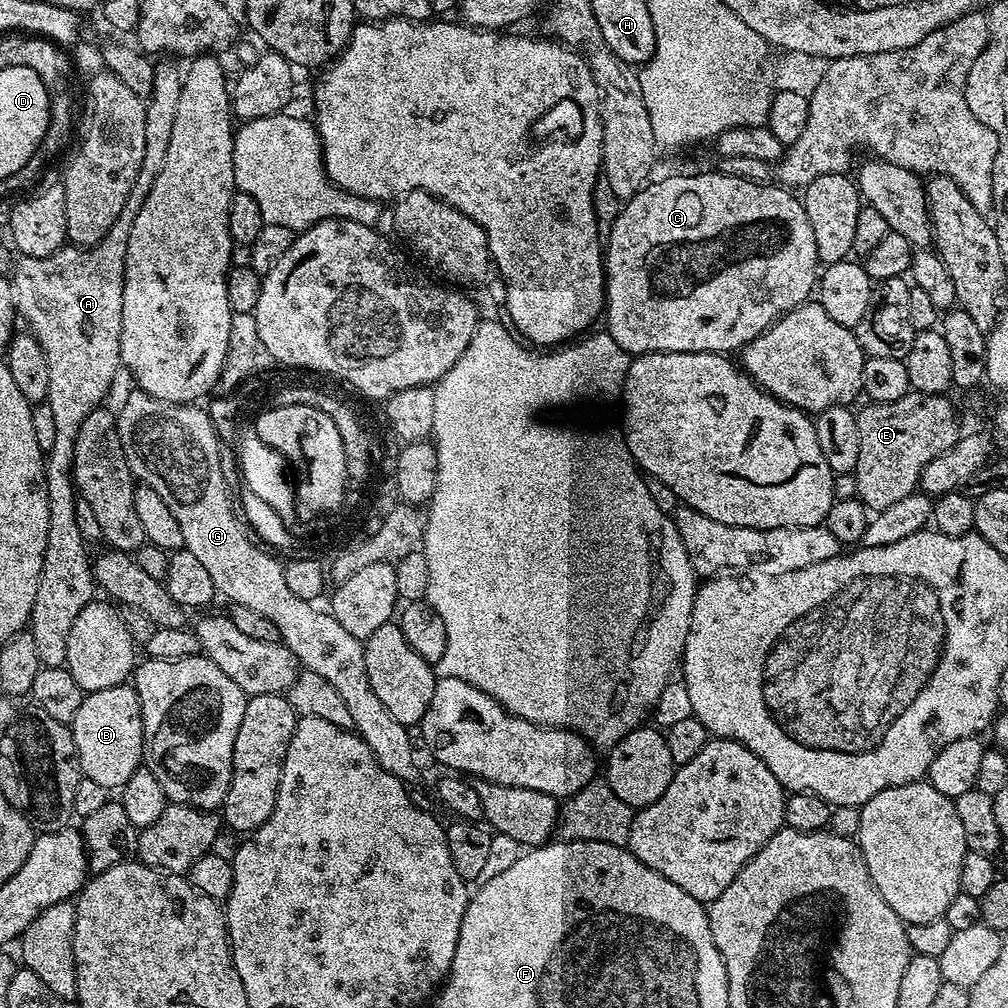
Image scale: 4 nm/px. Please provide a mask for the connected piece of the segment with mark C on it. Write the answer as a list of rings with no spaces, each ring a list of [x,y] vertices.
[[[717,170],[711,172],[700,172],[697,176],[668,176],[665,180],[653,179],[651,182],[645,183],[644,187],[636,193],[621,207],[620,212],[616,216],[616,221],[612,223],[612,227],[606,232],[606,247],[604,248],[604,298],[606,301],[606,320],[608,316],[607,335],[614,338],[614,342],[618,342],[618,346],[622,346],[622,350],[631,354],[633,357],[641,356],[647,352],[719,352],[721,354],[732,354],[737,350],[743,349],[745,344],[751,342],[754,338],[758,338],[758,334],[762,334],[768,327],[784,316],[790,310],[794,310],[798,305],[805,303],[815,293],[818,283],[818,269],[821,267],[818,258],[818,246],[814,246],[814,232],[810,230],[810,218],[806,218],[806,210],[803,203],[799,199],[796,200],[791,191],[783,186],[777,186],[775,183],[760,183],[758,181],[750,181],[742,177],[727,177],[726,174]]]

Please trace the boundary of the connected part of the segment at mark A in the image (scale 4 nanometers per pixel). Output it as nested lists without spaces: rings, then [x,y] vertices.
[[[156,64],[152,94],[146,100],[146,154],[138,178],[126,198],[126,206],[122,206],[122,214],[118,214],[107,234],[91,246],[65,246],[44,258],[20,256],[10,276],[16,311],[28,323],[25,324],[27,331],[38,338],[50,366],[46,409],[52,415],[52,449],[47,449],[44,461],[50,526],[30,621],[38,658],[46,668],[65,667],[70,629],[79,620],[84,607],[92,603],[98,588],[92,575],[92,560],[88,556],[89,545],[85,544],[78,530],[78,489],[72,475],[75,439],[86,416],[105,403],[104,395],[111,390],[116,371],[122,368],[122,286],[130,226],[134,226],[134,218],[138,218],[138,210],[142,210],[142,202],[146,202],[146,194],[150,194],[150,186],[154,186],[154,178],[158,178],[166,162],[166,150],[170,150],[170,133],[174,131],[174,114],[178,114],[178,98],[183,85],[181,69],[172,64]]]

